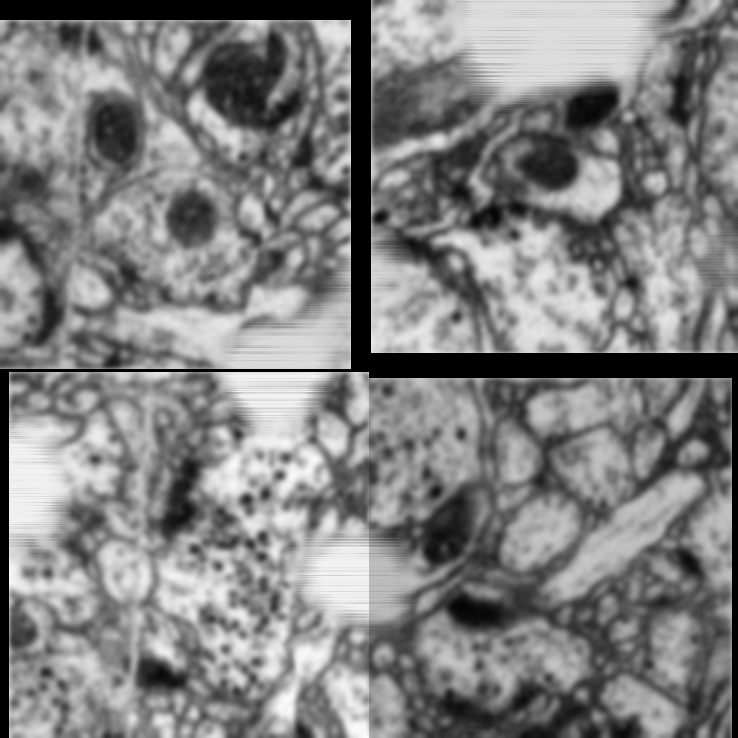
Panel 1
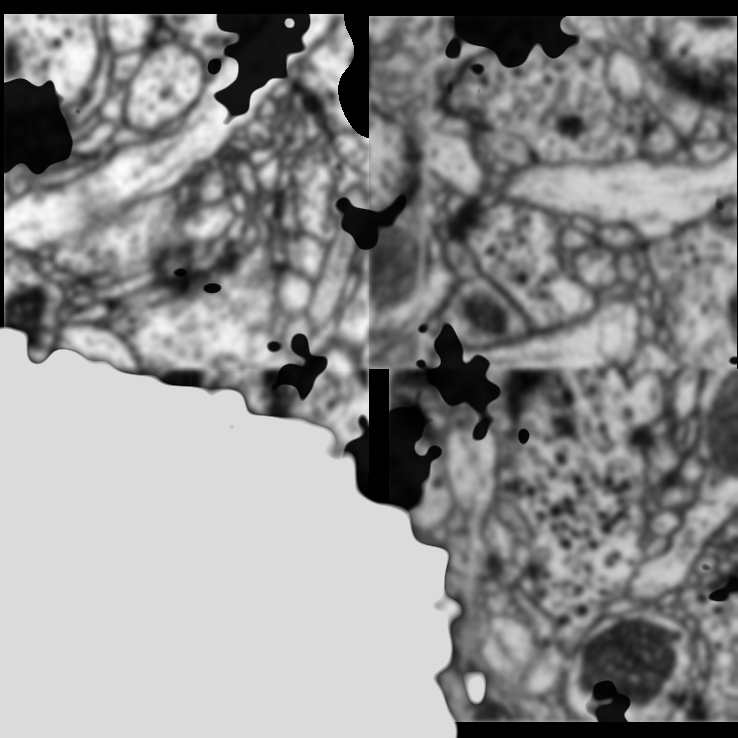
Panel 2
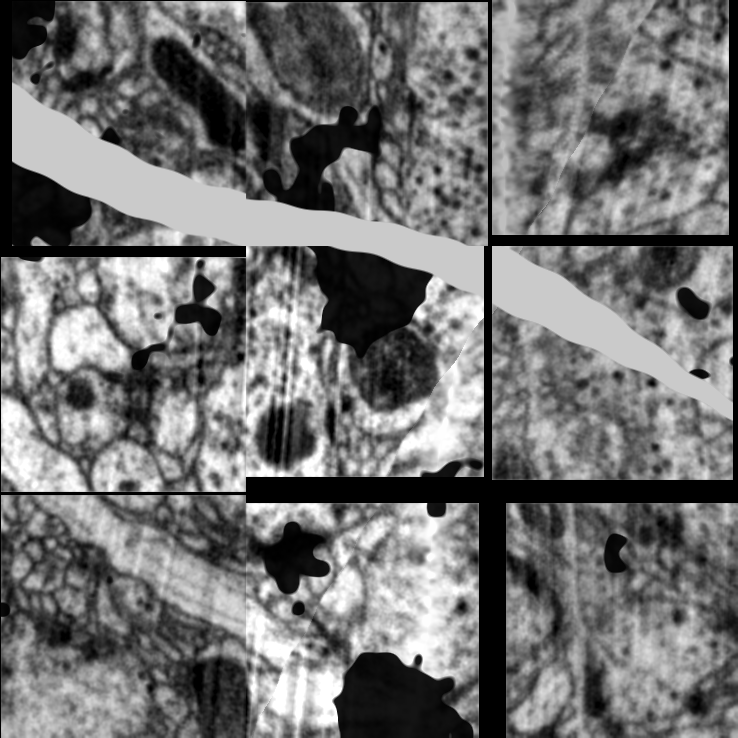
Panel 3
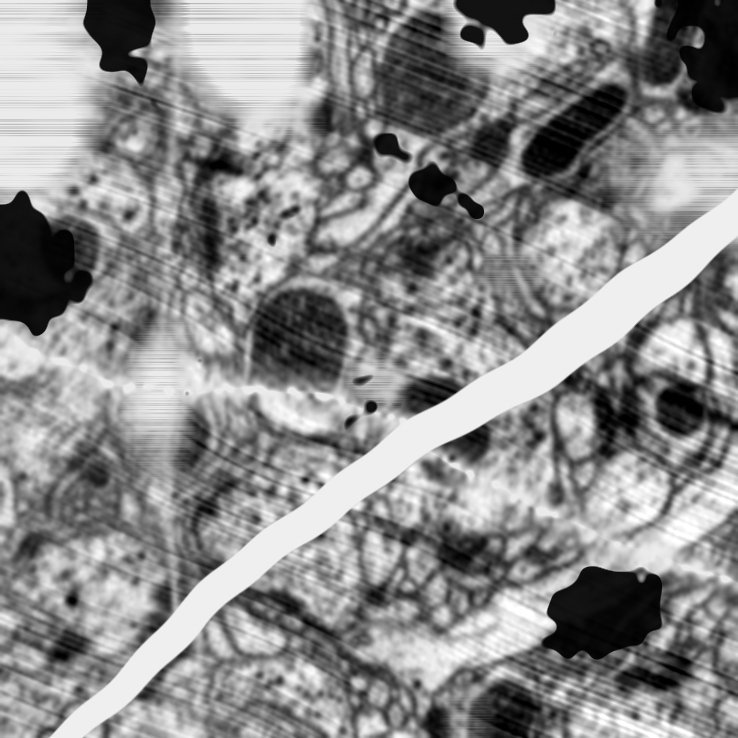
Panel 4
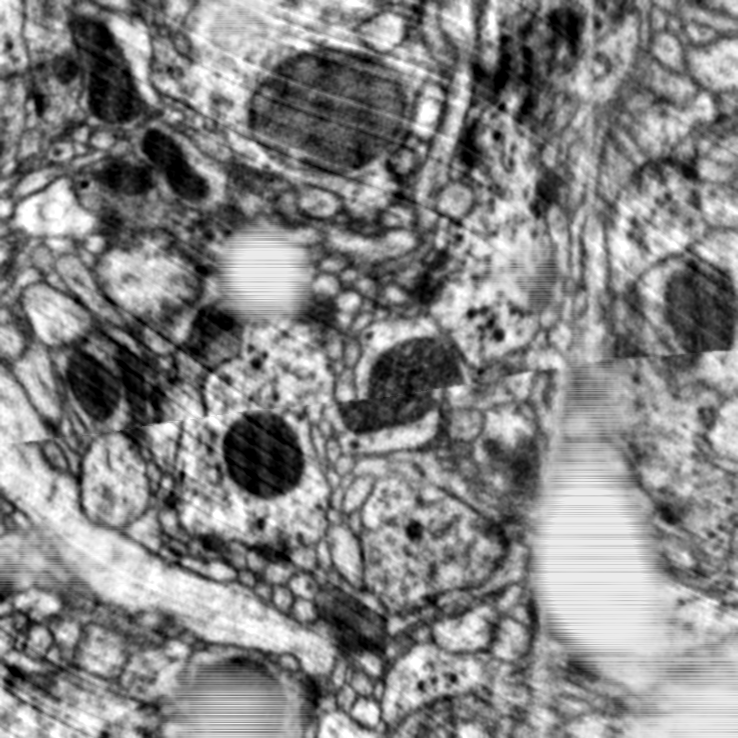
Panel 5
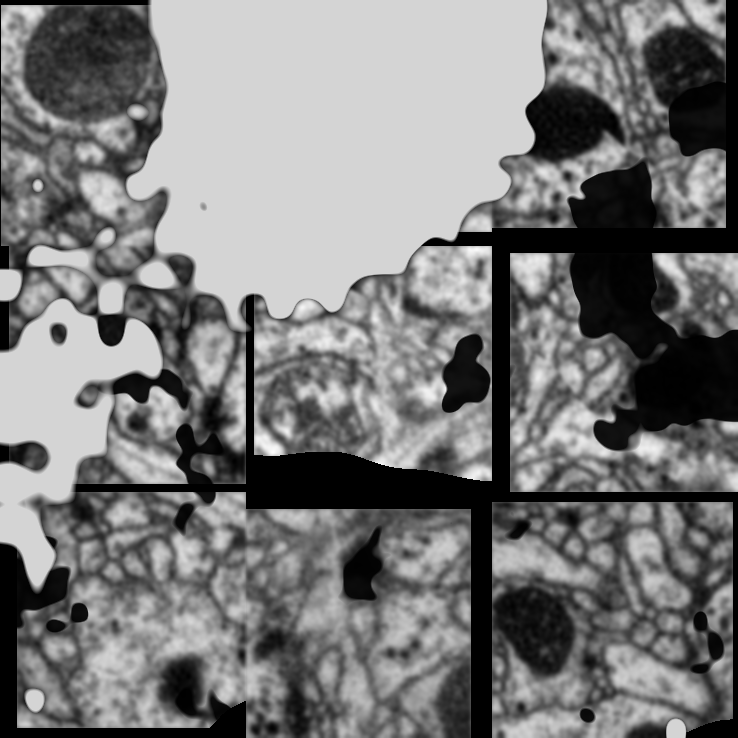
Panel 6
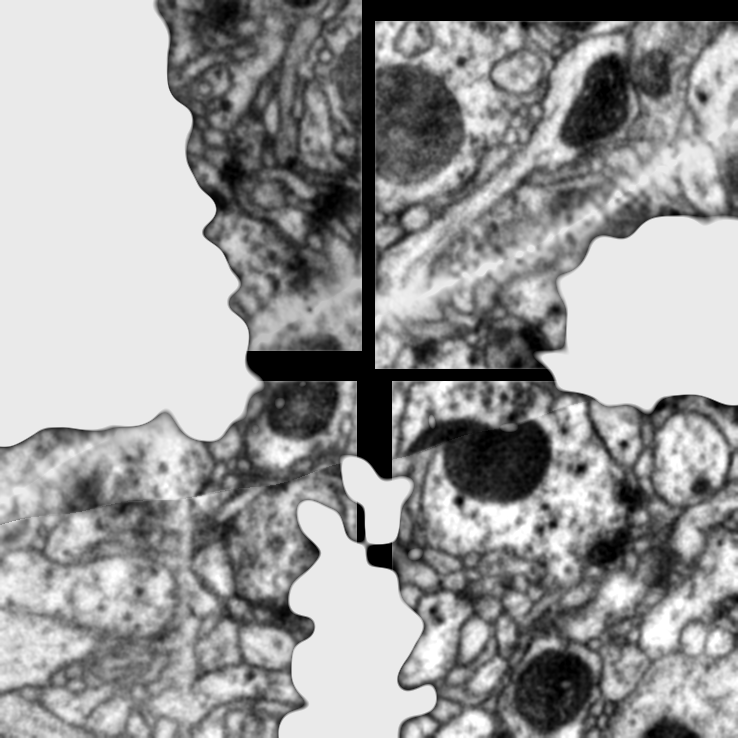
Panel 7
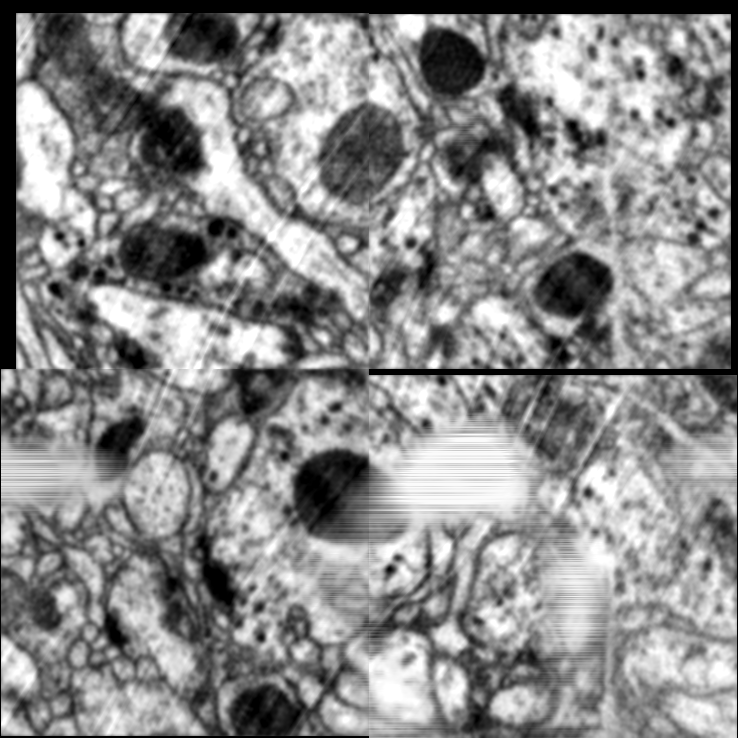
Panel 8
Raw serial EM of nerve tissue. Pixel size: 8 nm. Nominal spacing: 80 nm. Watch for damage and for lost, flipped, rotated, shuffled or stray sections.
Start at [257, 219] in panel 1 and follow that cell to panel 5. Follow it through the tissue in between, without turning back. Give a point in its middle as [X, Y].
[343, 546]

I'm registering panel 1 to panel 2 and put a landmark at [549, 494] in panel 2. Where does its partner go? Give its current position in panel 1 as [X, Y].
[204, 598]

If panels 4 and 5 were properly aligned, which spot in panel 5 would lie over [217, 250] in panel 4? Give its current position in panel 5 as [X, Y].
[531, 302]

